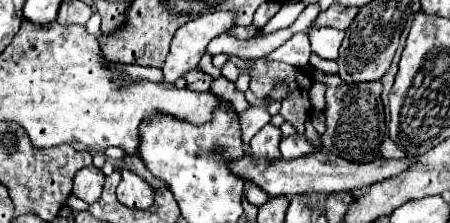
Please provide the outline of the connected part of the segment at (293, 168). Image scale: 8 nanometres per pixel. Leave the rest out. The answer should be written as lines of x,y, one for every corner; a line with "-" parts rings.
312,151
304,157
296,159
256,159
252,155
244,155
236,161
228,161
228,169
236,173
236,177
260,187
266,191
270,197
276,195
296,195
296,193
340,193
340,191
354,191
354,189
364,189
368,185
380,183
384,179
400,175
404,169
412,167
416,163
414,157
404,157
404,159
384,159
378,157
372,163
358,165
350,163
346,159
340,159
328,151

